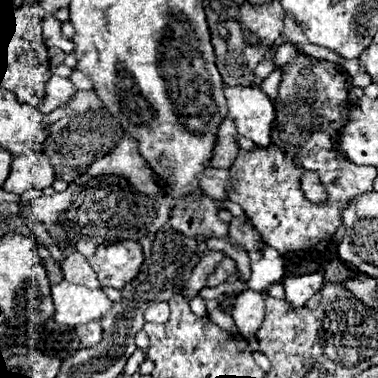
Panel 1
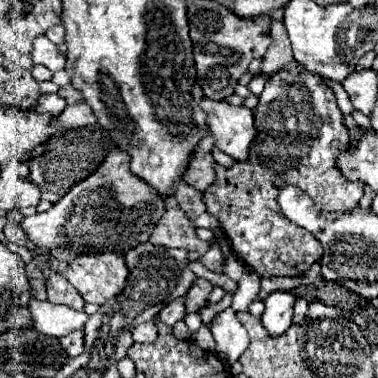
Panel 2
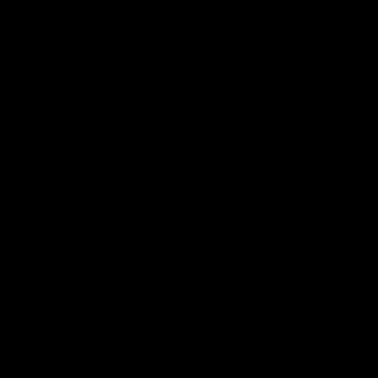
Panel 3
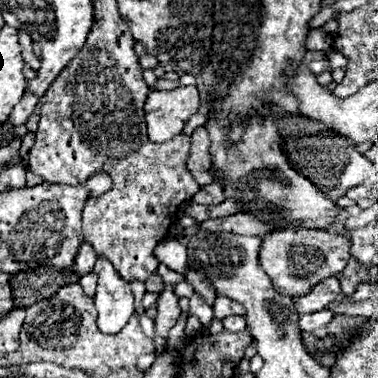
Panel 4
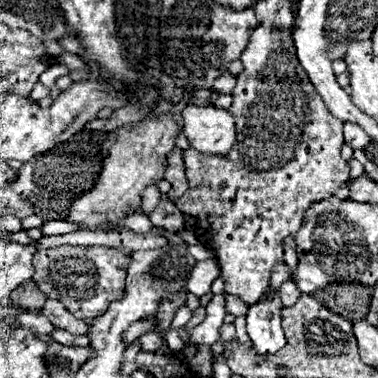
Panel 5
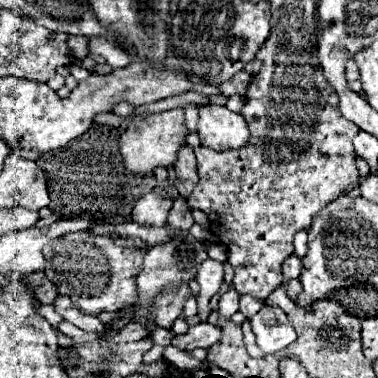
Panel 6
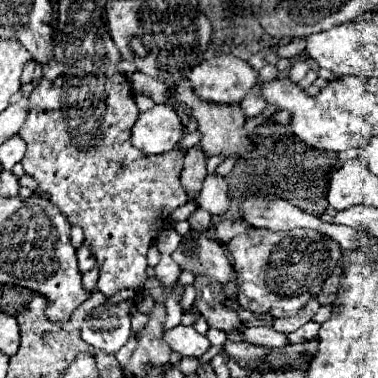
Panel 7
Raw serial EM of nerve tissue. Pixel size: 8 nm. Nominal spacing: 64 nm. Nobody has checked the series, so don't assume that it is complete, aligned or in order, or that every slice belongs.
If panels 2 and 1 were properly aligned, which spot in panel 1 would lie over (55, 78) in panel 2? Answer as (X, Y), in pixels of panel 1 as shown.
(69, 61)

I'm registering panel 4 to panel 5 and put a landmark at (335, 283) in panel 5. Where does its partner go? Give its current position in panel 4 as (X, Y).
(44, 267)

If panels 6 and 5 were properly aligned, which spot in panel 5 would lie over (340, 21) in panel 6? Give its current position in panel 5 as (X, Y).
(322, 20)

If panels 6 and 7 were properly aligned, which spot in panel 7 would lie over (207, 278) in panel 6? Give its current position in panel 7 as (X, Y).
(170, 278)

